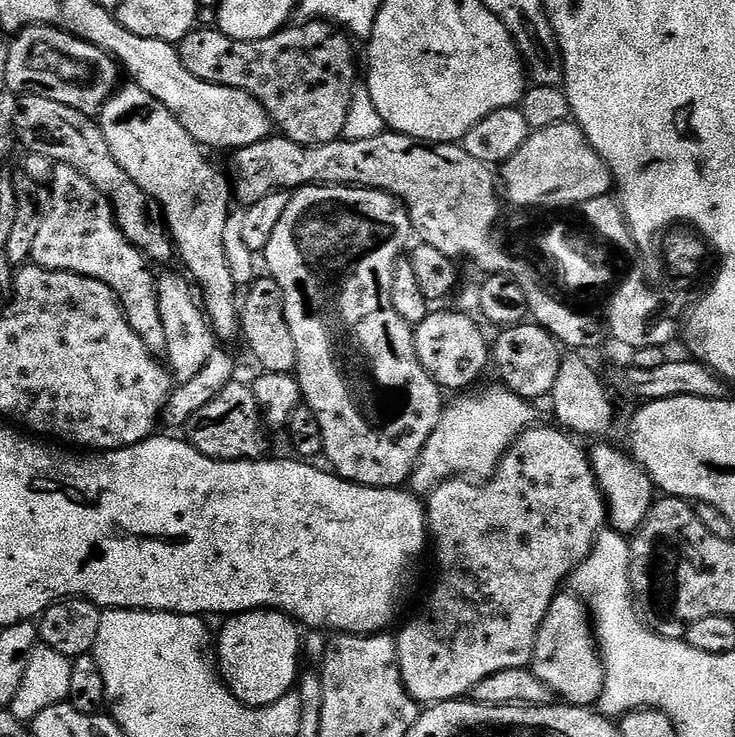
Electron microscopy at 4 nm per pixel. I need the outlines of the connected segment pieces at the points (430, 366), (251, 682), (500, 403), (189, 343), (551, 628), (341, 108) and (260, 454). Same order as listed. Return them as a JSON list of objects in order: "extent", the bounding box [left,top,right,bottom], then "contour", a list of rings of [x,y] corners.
[{"extent":[415,311,490,389],"contour":[[[429,311],[421,324],[415,325],[418,358],[441,389],[468,388],[490,368],[490,340],[464,312]]]},{"extent":[218,610,302,708],"contour":[[[275,610],[232,614],[225,620],[220,632],[218,671],[232,695],[248,708],[262,708],[293,691],[302,668],[302,632],[297,621]]]},{"extent":[410,386,537,493],"contour":[[[503,386],[495,387],[445,407],[434,434],[430,434],[430,442],[426,442],[412,472],[410,488],[413,493],[432,492],[443,480],[491,476],[508,447],[523,434],[525,428],[537,423],[536,412],[532,409],[535,407],[529,401]]]},{"extent":[155,272,218,382],"contour":[[[168,272],[164,277],[161,275],[156,281],[155,291],[158,294],[158,308],[162,314],[162,326],[166,329],[166,364],[173,377],[183,382],[194,378],[194,374],[198,374],[198,370],[202,370],[202,366],[210,362],[210,354],[218,350],[218,337],[212,331],[212,325],[208,322],[193,285],[181,276],[176,272]]]},{"extent":[530,591,604,708],"contour":[[[561,591],[552,599],[546,618],[536,635],[532,647],[532,663],[530,669],[538,681],[544,683],[553,697],[563,703],[573,704],[579,708],[592,708],[597,703],[604,689],[604,661],[600,659],[600,650],[593,629],[590,627],[590,613],[583,600],[571,591]]]},{"extent":[178,18,358,146],"contour":[[[312,18],[304,23],[308,24],[293,23],[281,28],[270,38],[258,38],[254,42],[230,38],[222,34],[216,26],[200,26],[180,41],[178,51],[186,70],[190,70],[194,78],[202,78],[202,82],[230,86],[250,94],[268,111],[268,117],[284,139],[293,140],[302,146],[329,144],[343,137],[346,114],[350,114],[352,95],[358,87],[356,48],[352,45],[353,37],[331,22]]]},{"extent":[186,383,269,460],"contour":[[[247,383],[227,384],[186,426],[186,439],[204,456],[215,460],[258,460],[269,455],[266,425],[260,415],[260,407]]]}]

